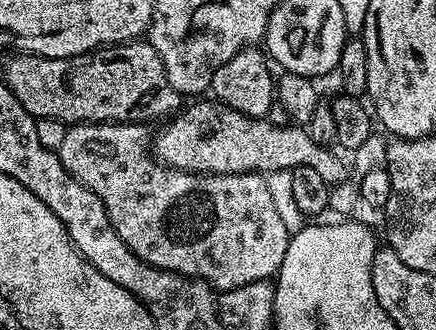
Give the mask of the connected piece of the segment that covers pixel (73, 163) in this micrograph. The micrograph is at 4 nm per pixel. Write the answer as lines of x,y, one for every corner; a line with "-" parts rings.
75,123
66,130
63,145
59,145
57,155
63,161
63,169
67,169
67,173
71,173
71,177
78,179
84,187
91,189
91,193
95,193
99,201
103,201
103,209
107,209
107,217
115,233
123,237
127,249
131,249
131,253
135,253
135,257
139,257
144,263
150,263
152,267
164,271
188,275
190,279
202,279
204,283
211,284
219,291
239,289
255,281
272,280
283,265
291,232
287,229
287,225
283,225
279,212
275,210
275,201
271,198
271,192
267,190
265,175
256,171
238,175
197,175
193,171
176,171
174,167
166,167
165,164
157,162
151,154
150,132
145,131
148,130
143,123

